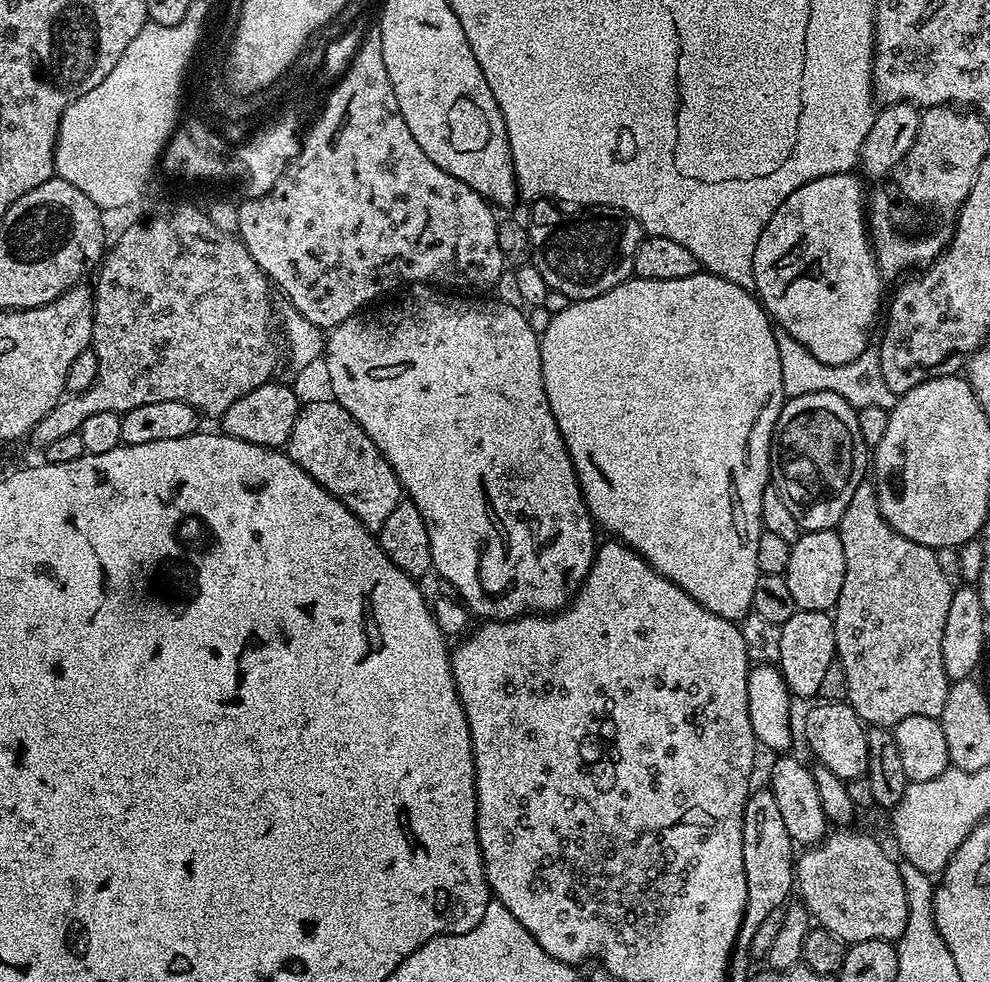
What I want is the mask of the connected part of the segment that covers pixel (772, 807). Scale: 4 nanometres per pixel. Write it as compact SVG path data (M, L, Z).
M767 787L751 793L742 814L742 866L746 870L746 910L744 925L736 940L737 949L747 949L754 938L754 930L774 910L785 907L788 895L794 892L794 841L774 802L774 794Z

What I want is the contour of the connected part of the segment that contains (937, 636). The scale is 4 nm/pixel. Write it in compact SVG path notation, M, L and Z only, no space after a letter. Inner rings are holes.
M865 482L851 489L850 495L844 504L844 512L840 515L838 531L842 538L842 554L845 555L846 574L842 578L842 590L838 594L838 602L834 609L834 623L836 626L836 655L838 663L846 674L846 686L848 687L847 703L852 705L852 709L859 714L861 721L865 725L875 726L885 730L891 729L902 718L911 716L935 716L937 718L942 714L946 706L946 698L950 681L946 674L946 666L942 662L942 634L946 630L946 613L950 610L950 598L954 591L954 584L948 581L948 576L944 573L944 568L940 565L940 560L935 551L894 530L882 518L878 510L878 498L876 497L875 487L871 483Z

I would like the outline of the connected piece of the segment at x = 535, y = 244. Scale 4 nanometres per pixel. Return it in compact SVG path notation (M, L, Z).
M547 198L535 201L531 208L532 220L528 224L532 239L531 263L541 272L551 291L566 294L569 301L594 300L598 294L611 292L614 286L625 283L633 275L632 267L642 239L642 229L630 214L621 212L619 208L566 204Z

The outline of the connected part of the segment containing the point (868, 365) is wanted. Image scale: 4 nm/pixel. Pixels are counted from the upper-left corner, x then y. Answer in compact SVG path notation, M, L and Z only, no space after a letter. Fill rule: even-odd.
M783 330L776 332L776 345L778 362L782 366L782 386L785 397L791 398L810 392L833 392L856 408L882 406L890 410L896 404L897 393L892 392L890 386L886 386L886 378L882 378L879 347L869 346L858 359L838 366L830 366L826 362L818 362L818 358L814 358L814 354L806 350L806 346L790 338L790 334L786 334Z

